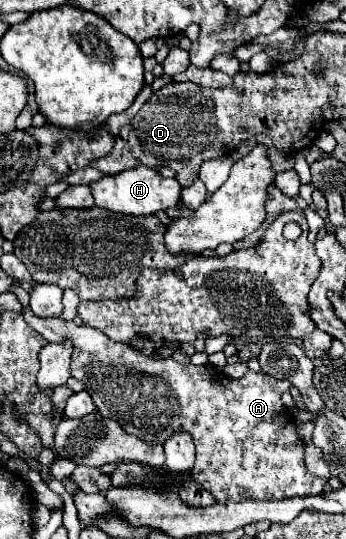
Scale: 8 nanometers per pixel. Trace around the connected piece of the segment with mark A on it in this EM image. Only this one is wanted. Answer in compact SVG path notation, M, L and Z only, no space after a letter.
M31 308L23 310L23 316L25 316L25 322L31 324L33 330L37 330L47 342L65 342L69 340L73 344L73 356L71 356L71 376L75 380L81 380L85 384L85 390L89 392L89 396L93 398L95 406L97 406L97 412L103 416L103 418L111 418L115 422L121 424L123 430L127 430L129 434L133 436L139 436L141 440L149 442L149 444L165 444L167 438L171 438L175 432L187 432L195 446L197 446L197 460L195 460L195 468L191 472L191 478L201 484L205 490L209 490L217 502L241 502L241 500L283 500L283 498L293 498L293 496L311 496L311 494L321 494L323 492L323 486L327 484L327 480L323 478L317 478L313 474L307 472L305 468L305 456L303 456L303 442L301 438L297 436L297 426L295 426L295 420L291 420L291 414L287 412L287 408L283 406L281 402L281 394L285 390L291 388L291 382L289 380L275 380L273 376L267 376L267 374L259 374L259 372L247 372L243 378L239 380L227 380L227 376L221 376L221 372L211 366L211 364L205 364L205 366L193 366L193 364L179 364L177 360L173 358L155 358L155 356L147 356L143 352L139 352L137 348L133 348L131 344L121 344L121 342L113 342L111 338L107 338L103 332L99 332L97 328L91 328L91 326L79 326L75 322L67 322L63 318L37 318Z

